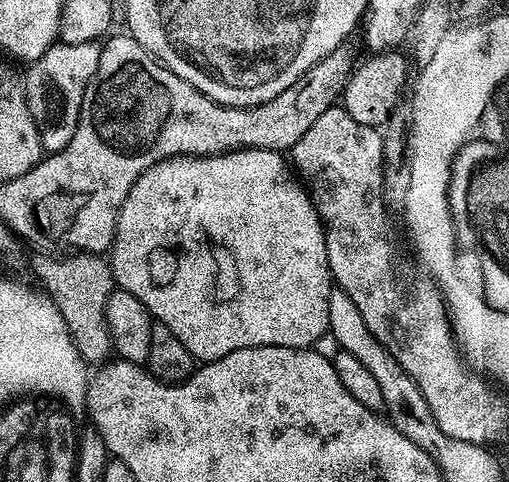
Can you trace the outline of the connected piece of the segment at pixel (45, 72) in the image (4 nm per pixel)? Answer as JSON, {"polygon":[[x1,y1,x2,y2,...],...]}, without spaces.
{"polygon":[[99,41,51,45,41,59,30,62,28,73,25,73,27,102,33,119,39,128,41,141,47,153,61,151,73,139,81,115,81,99,85,99,85,87,97,71,103,45]]}

